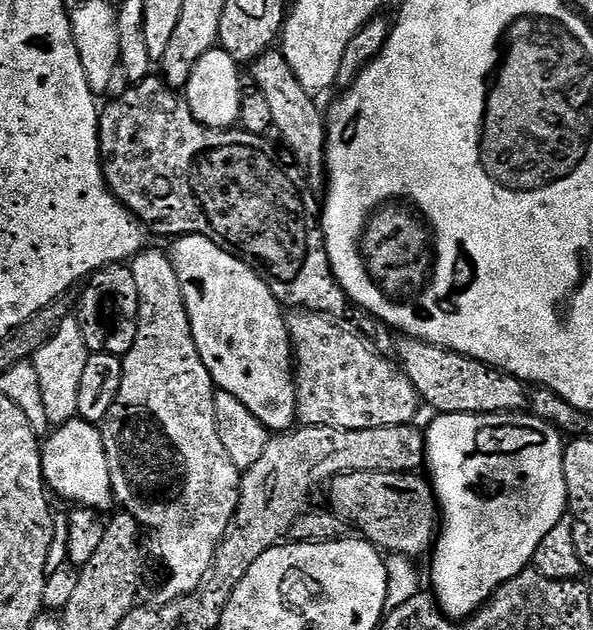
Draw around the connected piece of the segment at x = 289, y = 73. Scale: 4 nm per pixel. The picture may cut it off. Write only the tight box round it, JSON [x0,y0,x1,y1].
[250,51,328,189]

